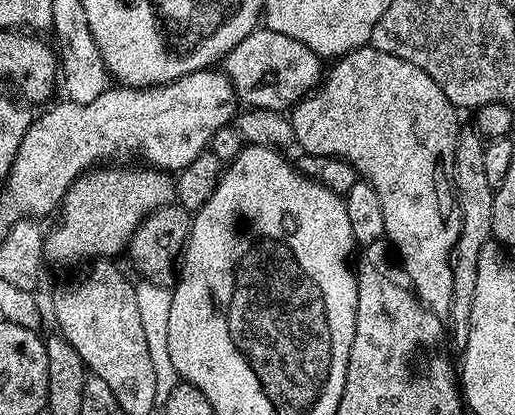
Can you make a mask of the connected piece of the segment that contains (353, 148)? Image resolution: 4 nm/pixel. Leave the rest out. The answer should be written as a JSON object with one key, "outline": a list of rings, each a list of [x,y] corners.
{"outline":[[[367,45],[355,51],[349,51],[346,55],[338,56],[329,64],[322,82],[309,95],[305,95],[299,103],[294,104],[289,112],[290,124],[294,130],[297,146],[302,146],[301,150],[305,154],[331,155],[332,157],[346,159],[352,164],[359,176],[365,182],[370,183],[372,189],[376,189],[376,193],[380,197],[380,205],[384,208],[385,238],[390,239],[391,245],[398,250],[398,255],[402,258],[402,267],[406,270],[407,277],[405,276],[405,278],[408,280],[409,286],[428,310],[435,311],[436,314],[443,317],[449,316],[450,306],[454,301],[454,265],[452,260],[454,258],[454,246],[460,237],[460,225],[462,224],[462,214],[457,209],[452,209],[454,154],[456,153],[456,141],[460,130],[458,115],[459,112],[448,101],[448,97],[444,97],[440,85],[436,85],[436,81],[432,81],[432,77],[428,77],[428,73],[424,73],[424,69],[412,65],[412,61],[404,61],[392,53],[384,53],[380,48],[373,45]]]}

